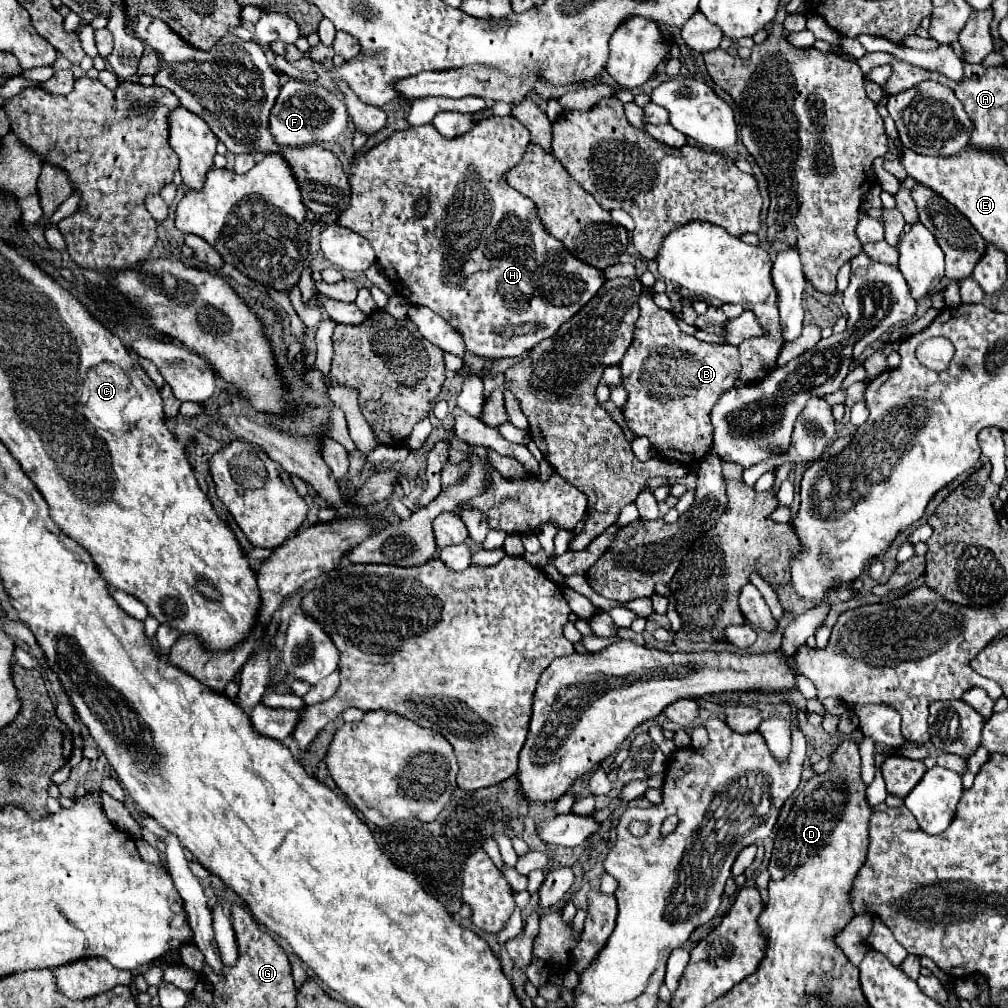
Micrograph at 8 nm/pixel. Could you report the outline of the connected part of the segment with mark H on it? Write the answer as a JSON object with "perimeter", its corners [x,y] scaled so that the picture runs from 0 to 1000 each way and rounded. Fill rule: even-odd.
{"perimeter":[[[493,114],[483,118],[483,120],[473,122],[467,130],[463,130],[461,134],[449,136],[449,138],[439,136],[428,124],[408,126],[408,128],[402,128],[402,130],[392,130],[386,138],[378,140],[376,144],[360,150],[360,152],[354,152],[354,158],[350,158],[348,176],[346,176],[348,189],[350,189],[348,191],[348,203],[342,211],[336,213],[336,223],[344,225],[348,229],[354,229],[356,233],[360,233],[370,243],[374,259],[380,263],[388,283],[394,285],[396,293],[400,293],[406,301],[426,305],[428,309],[432,309],[434,313],[443,316],[459,332],[463,348],[467,348],[475,354],[483,354],[483,356],[521,352],[523,348],[527,348],[527,344],[531,340],[551,332],[551,328],[557,324],[557,320],[566,316],[566,313],[570,313],[570,309],[574,309],[574,305],[578,305],[584,297],[588,297],[588,293],[600,281],[598,269],[582,265],[582,261],[570,257],[559,245],[559,241],[555,241],[555,239],[547,237],[547,233],[543,233],[543,227],[539,225],[539,221],[535,221],[535,215],[531,213],[531,205],[529,205],[527,197],[523,197],[521,193],[515,193],[515,189],[503,186],[503,180],[499,178],[499,174],[501,174],[501,170],[511,166],[511,162],[515,162],[515,158],[519,156],[519,150],[523,148],[523,144],[525,144],[523,126],[519,126],[511,116],[493,116]],[[416,195],[428,197],[428,205],[424,207],[422,215],[412,215],[412,211],[410,211],[412,199]]]}

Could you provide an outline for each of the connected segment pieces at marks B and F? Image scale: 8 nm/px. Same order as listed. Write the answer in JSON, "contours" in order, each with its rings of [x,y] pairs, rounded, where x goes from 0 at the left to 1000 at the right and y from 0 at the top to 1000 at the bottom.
{"contours":[[[[634,295],[634,316],[628,340],[616,356],[616,380],[622,388],[618,414],[630,434],[642,434],[664,455],[691,457],[707,438],[705,406],[733,376],[733,348],[727,342],[705,342],[676,330],[670,314],[650,303],[648,295]]],[[[287,80],[279,86],[277,96],[267,114],[267,132],[273,142],[295,146],[301,142],[332,140],[344,128],[344,108],[338,94],[326,90],[320,84],[305,84],[299,80]]]]}

